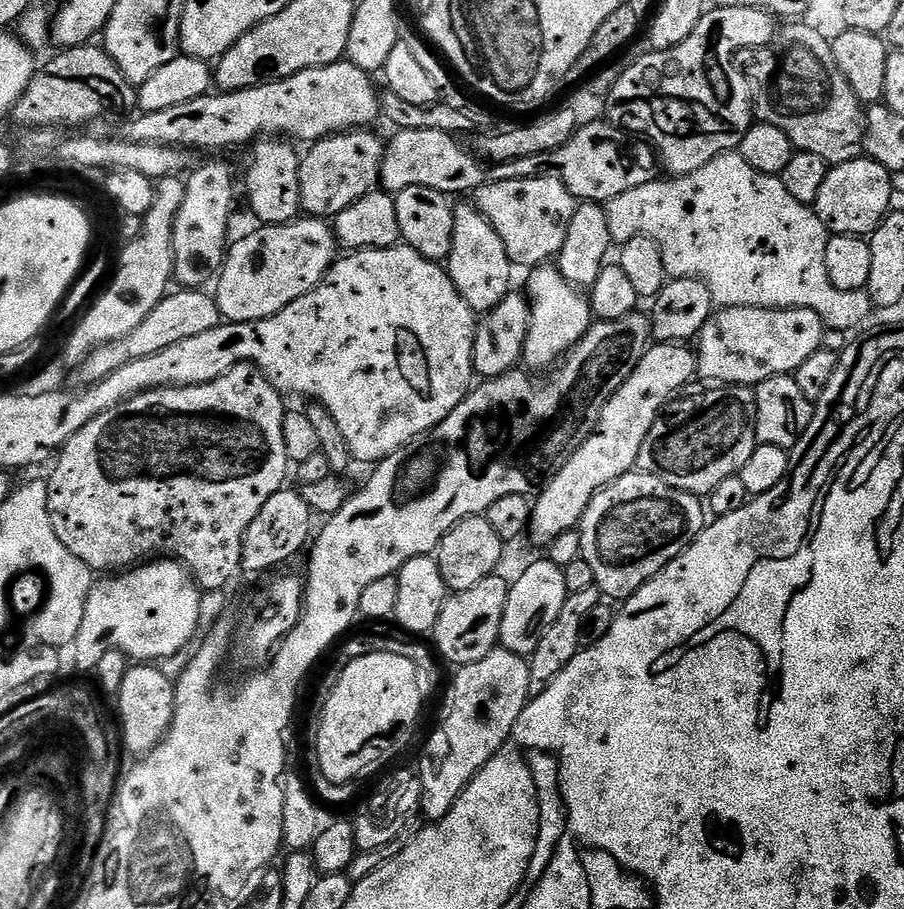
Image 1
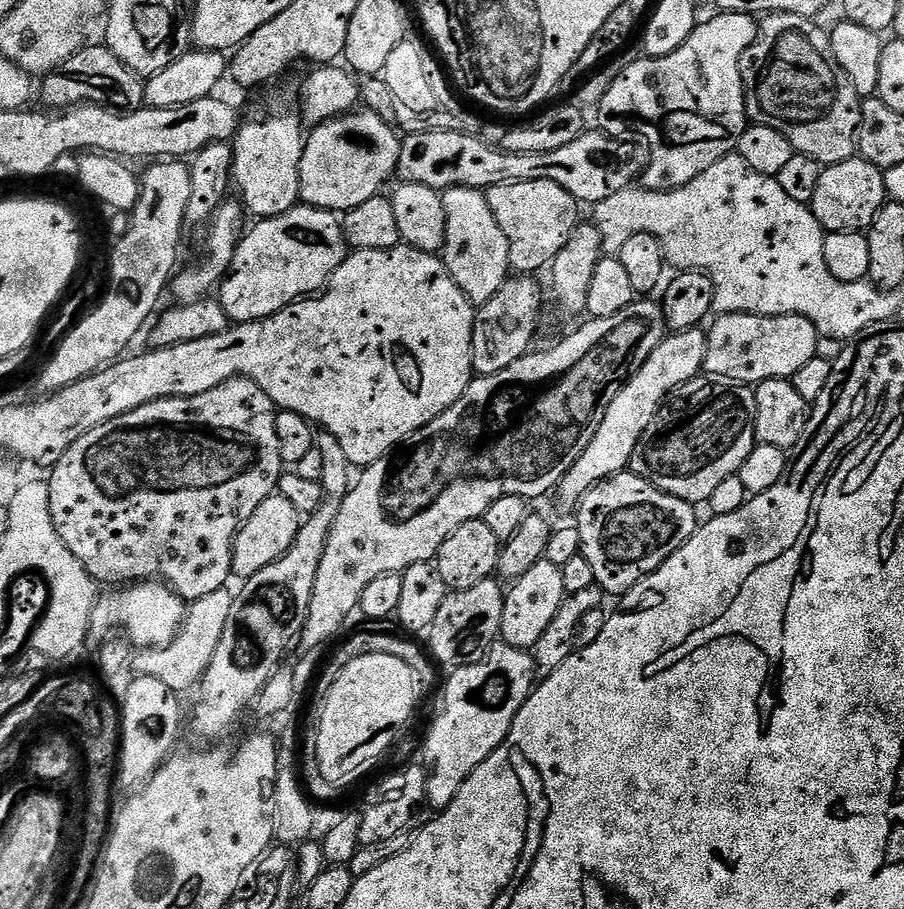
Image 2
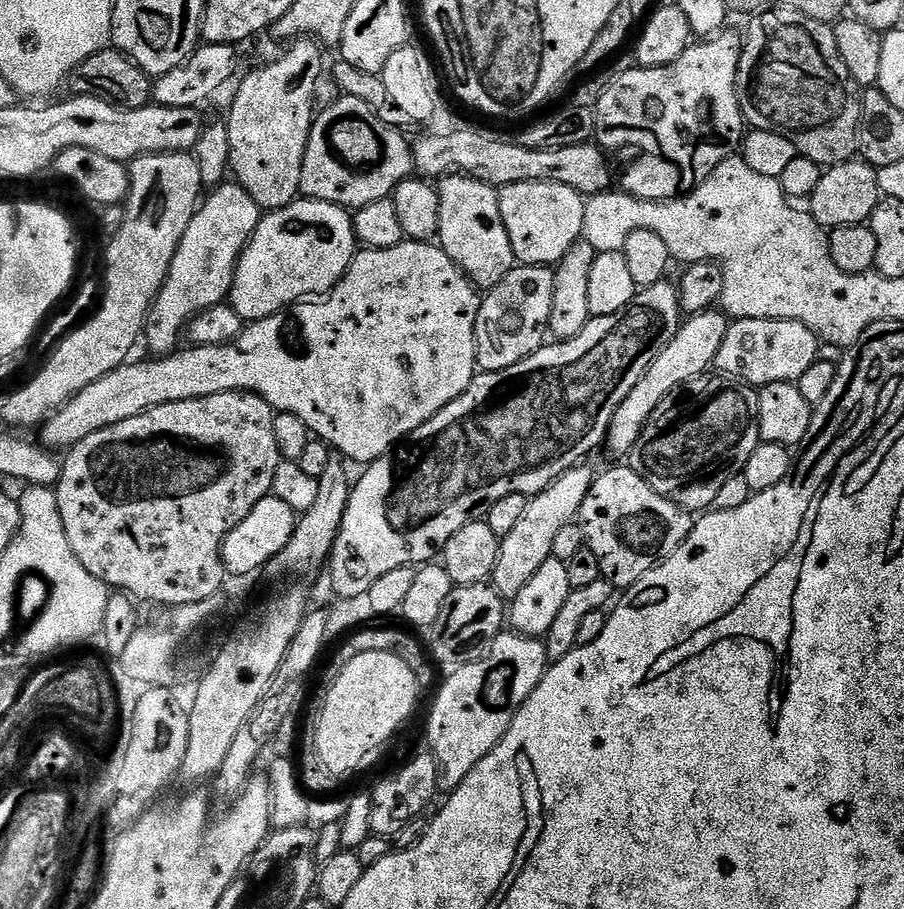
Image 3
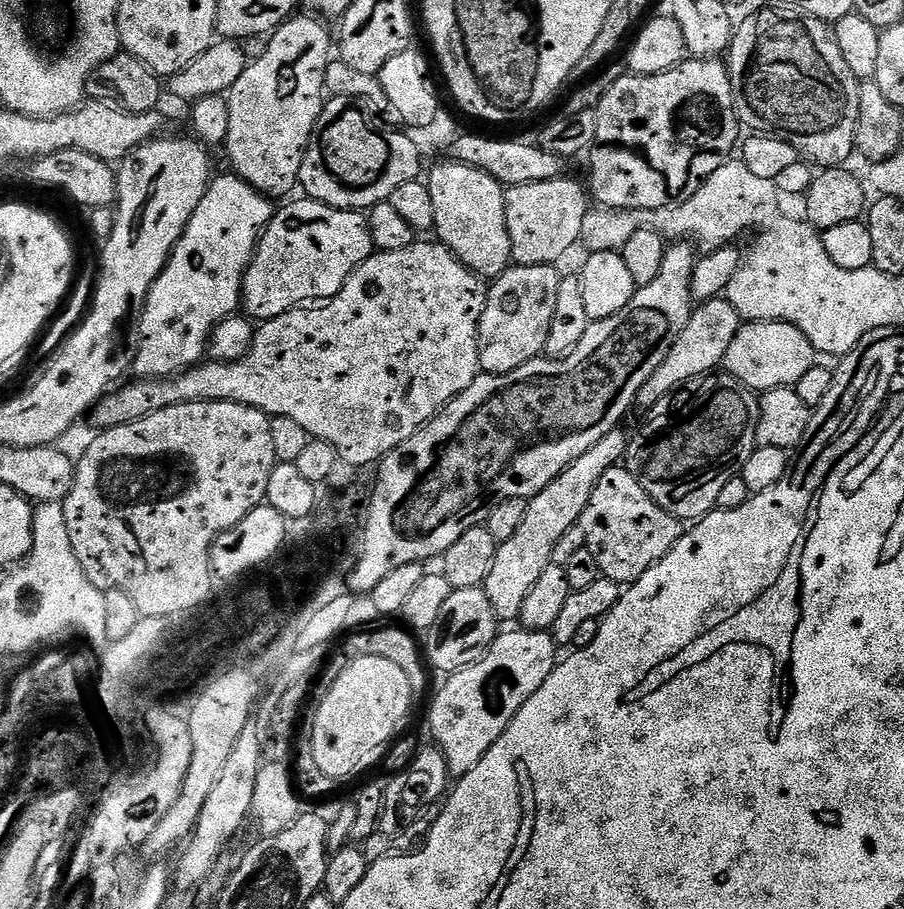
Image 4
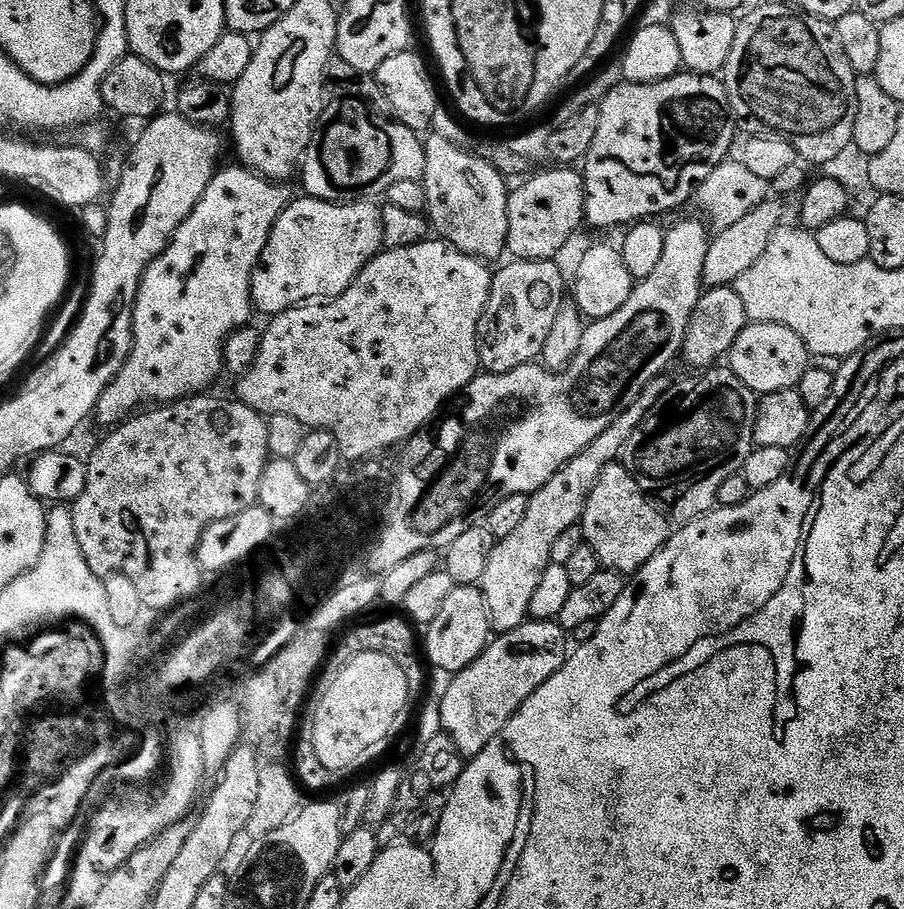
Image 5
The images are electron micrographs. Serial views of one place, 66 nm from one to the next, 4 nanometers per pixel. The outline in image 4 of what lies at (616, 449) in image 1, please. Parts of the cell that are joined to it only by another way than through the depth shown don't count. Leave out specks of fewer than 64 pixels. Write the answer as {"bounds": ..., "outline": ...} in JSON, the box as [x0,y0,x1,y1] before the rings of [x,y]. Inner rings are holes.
{"bounds":[638,298,741,410],"outline":[[[726,298],[697,303],[686,322],[686,330],[678,334],[678,342],[674,342],[670,354],[666,354],[662,366],[658,366],[646,386],[642,386],[638,397],[639,407],[642,406],[641,409],[644,410],[653,408],[666,393],[674,390],[677,384],[691,380],[693,376],[715,373],[723,365],[726,350],[730,350],[730,342],[734,342],[741,323],[738,310]]]}

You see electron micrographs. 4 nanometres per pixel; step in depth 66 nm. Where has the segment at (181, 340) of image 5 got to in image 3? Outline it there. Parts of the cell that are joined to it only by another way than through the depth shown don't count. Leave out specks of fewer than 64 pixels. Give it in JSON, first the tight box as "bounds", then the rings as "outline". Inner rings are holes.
{"bounds":[143,182,262,357],"outline":[[[225,182],[213,192],[216,193],[196,209],[174,254],[168,277],[148,312],[143,335],[157,357],[177,351],[176,343],[180,336],[182,340],[194,317],[229,299],[240,255],[260,224],[262,210],[241,184]]]}

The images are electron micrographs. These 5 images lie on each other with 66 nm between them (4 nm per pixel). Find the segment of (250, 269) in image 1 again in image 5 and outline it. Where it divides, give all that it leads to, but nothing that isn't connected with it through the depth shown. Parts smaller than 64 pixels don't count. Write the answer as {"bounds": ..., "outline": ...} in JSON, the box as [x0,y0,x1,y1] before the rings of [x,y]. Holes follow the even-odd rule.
{"bounds":[252,199,384,316],"outline":[[[293,199],[274,222],[270,238],[252,275],[252,303],[257,313],[277,316],[309,302],[340,296],[384,248],[380,208],[367,199],[355,202]]]}

